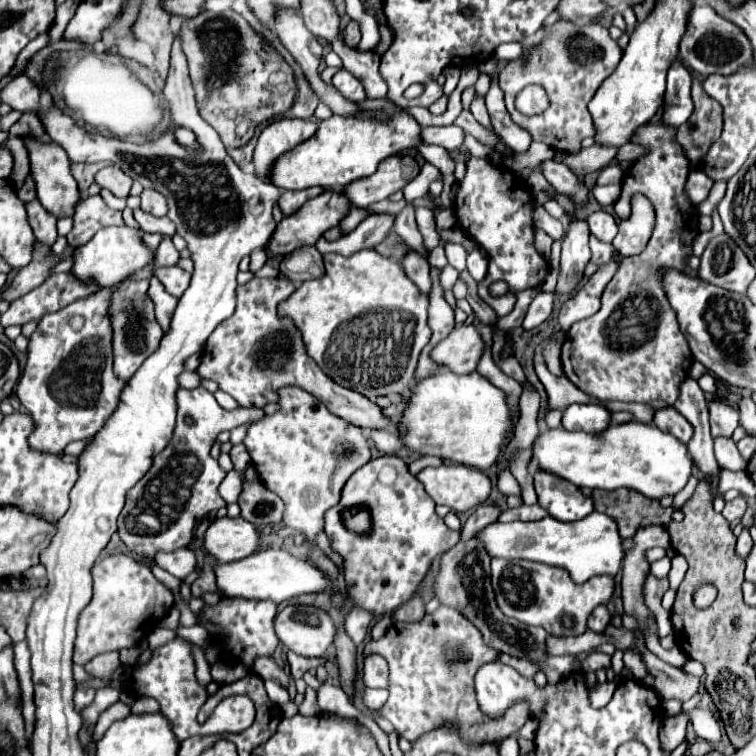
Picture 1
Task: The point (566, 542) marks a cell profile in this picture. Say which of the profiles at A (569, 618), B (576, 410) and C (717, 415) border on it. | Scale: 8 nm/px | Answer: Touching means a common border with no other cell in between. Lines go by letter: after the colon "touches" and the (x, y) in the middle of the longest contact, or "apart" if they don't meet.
A: touches (554, 566)
B: apart
C: apart

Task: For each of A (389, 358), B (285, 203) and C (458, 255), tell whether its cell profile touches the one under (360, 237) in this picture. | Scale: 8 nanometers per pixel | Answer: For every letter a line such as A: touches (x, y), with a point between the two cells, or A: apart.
A: touches (347, 255)
B: apart
C: apart

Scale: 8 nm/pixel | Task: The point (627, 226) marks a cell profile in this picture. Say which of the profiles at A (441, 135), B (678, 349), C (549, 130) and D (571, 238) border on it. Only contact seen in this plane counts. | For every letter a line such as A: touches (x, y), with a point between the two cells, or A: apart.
A: apart
B: touches (653, 221)
C: apart
D: apart

